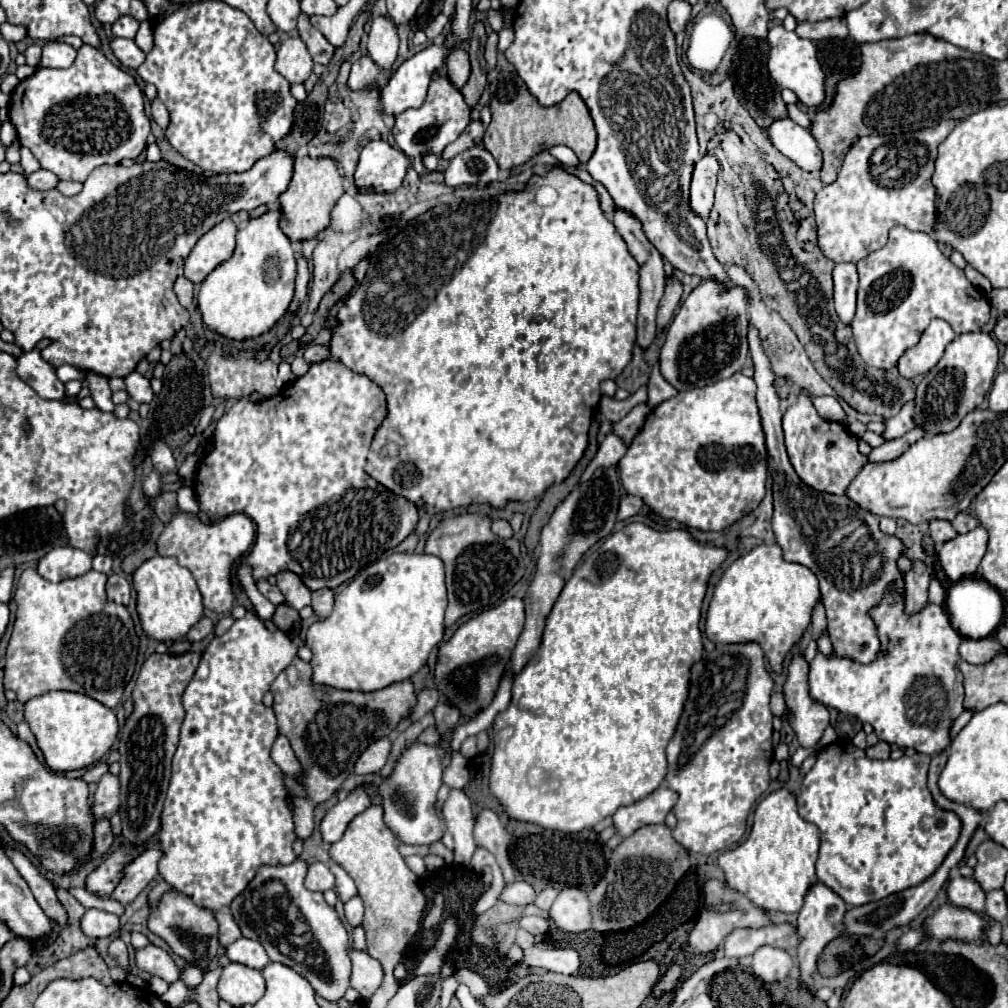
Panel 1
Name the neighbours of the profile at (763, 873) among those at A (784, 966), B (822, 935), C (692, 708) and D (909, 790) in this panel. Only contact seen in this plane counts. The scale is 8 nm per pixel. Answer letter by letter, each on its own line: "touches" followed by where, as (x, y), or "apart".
A: apart
B: touches (804, 896)
C: touches (739, 841)
D: touches (819, 836)

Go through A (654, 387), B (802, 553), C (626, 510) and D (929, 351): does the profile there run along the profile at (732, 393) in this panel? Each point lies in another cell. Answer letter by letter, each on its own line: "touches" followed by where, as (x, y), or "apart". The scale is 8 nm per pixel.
A: touches (665, 400)
B: touches (761, 427)
C: touches (635, 496)
D: apart

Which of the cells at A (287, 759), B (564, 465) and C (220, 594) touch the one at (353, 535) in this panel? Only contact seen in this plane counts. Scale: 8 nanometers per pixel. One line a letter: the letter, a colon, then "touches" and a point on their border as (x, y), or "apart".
A: apart
B: touches (376, 432)
C: touches (249, 518)

